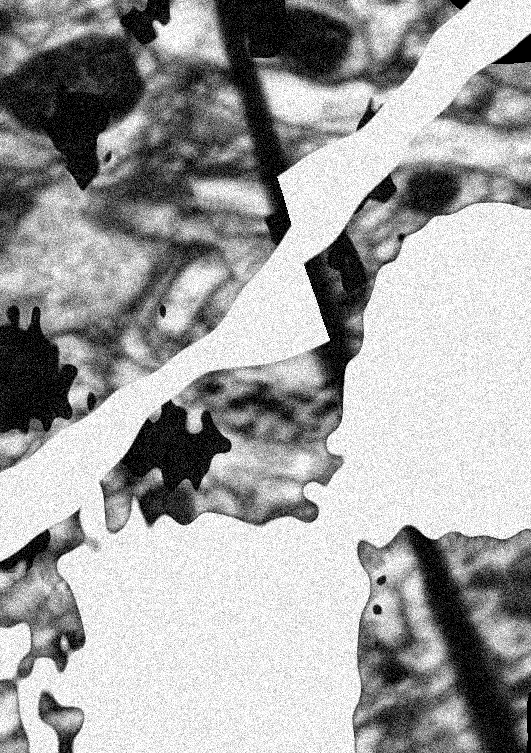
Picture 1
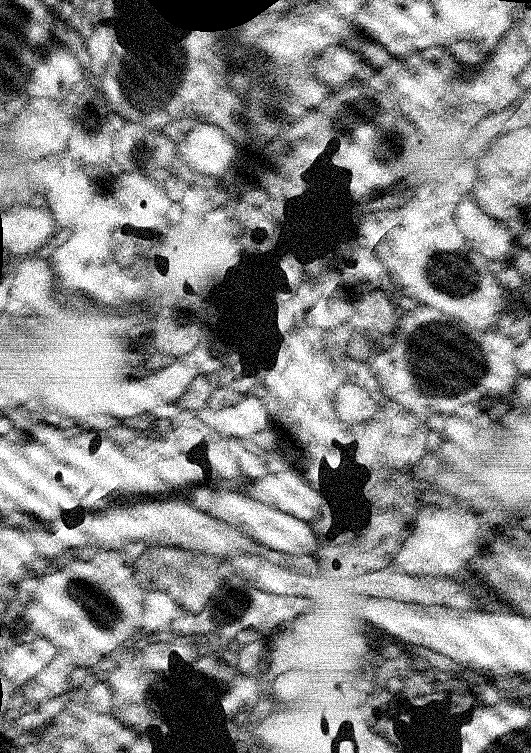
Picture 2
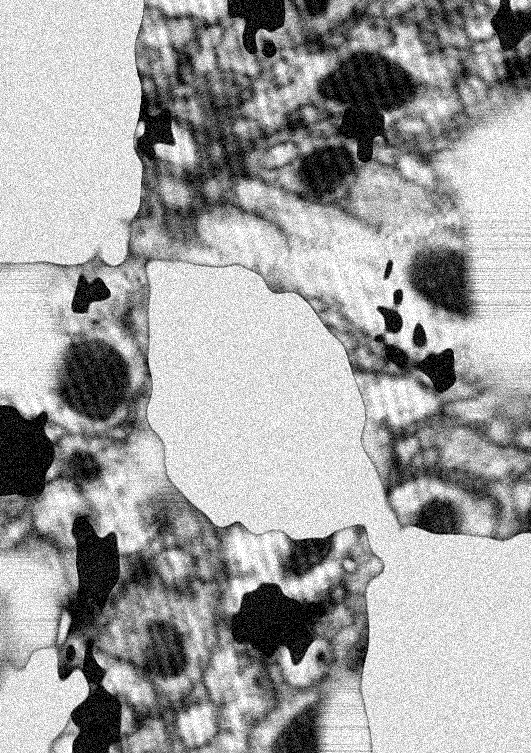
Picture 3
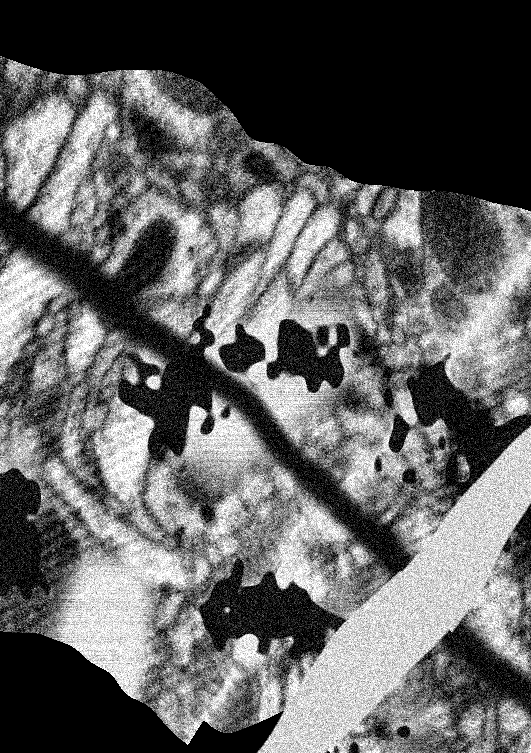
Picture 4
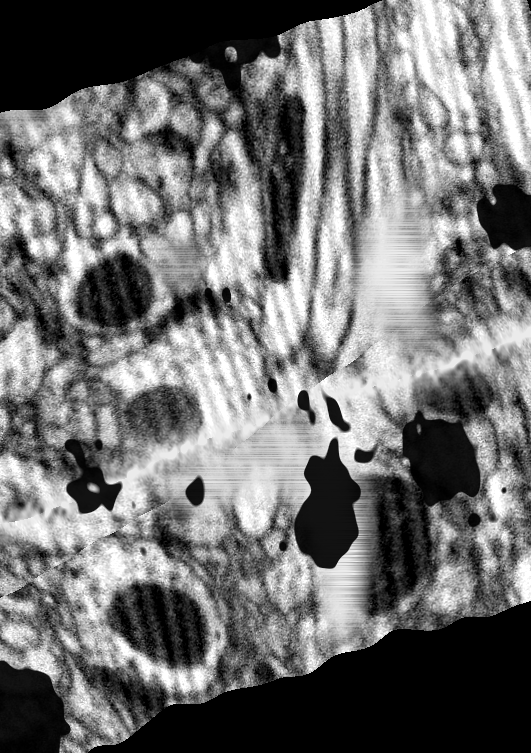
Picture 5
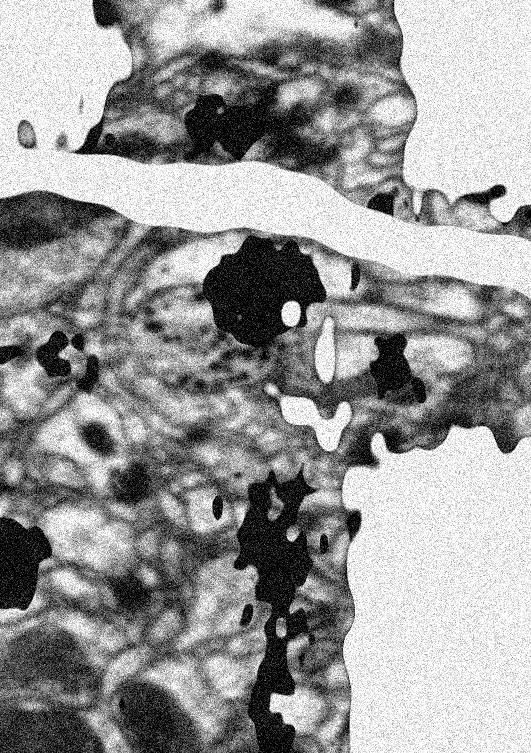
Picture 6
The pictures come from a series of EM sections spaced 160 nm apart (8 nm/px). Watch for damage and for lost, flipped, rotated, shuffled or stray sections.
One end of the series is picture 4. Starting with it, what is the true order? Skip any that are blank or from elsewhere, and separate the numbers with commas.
4, 6, 1, 2, 3, 5

